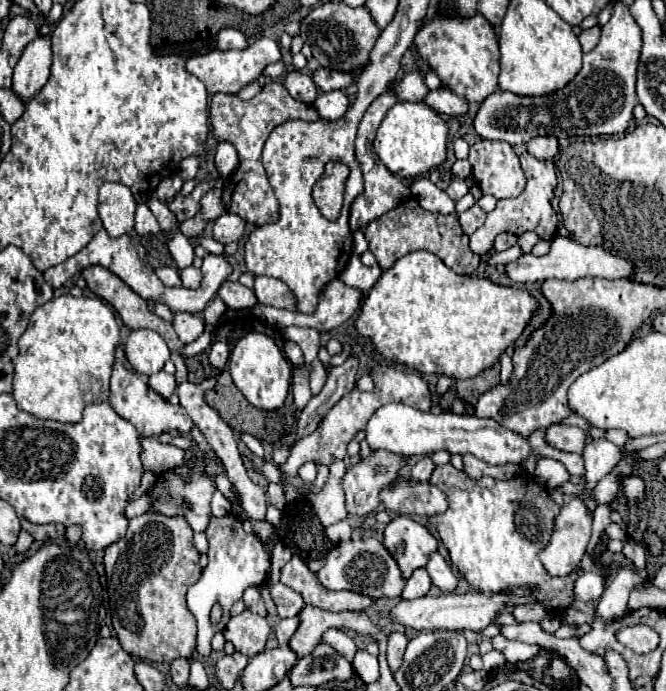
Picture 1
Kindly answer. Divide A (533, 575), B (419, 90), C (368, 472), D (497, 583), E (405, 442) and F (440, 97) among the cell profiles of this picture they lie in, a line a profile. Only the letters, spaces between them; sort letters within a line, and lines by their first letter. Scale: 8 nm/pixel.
A D
B
C
E
F

